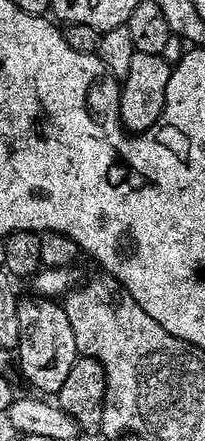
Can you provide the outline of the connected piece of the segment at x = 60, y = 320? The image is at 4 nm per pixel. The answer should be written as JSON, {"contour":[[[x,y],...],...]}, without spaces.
{"contour":[[[51,297],[30,298],[19,300],[21,333],[17,348],[17,371],[19,367],[20,373],[39,390],[36,392],[51,397],[61,389],[65,377],[69,377],[69,369],[73,369],[79,350],[77,341],[73,341],[73,328],[69,326],[69,317],[65,317],[62,302]]]}

